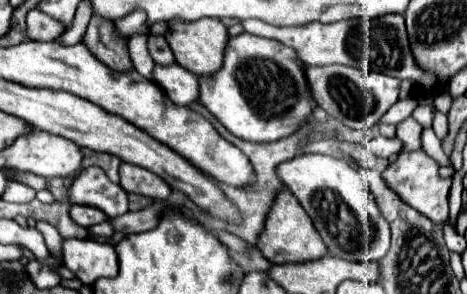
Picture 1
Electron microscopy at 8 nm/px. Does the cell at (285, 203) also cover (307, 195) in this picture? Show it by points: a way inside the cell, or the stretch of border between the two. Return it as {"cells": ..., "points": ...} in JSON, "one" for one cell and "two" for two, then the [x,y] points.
{"cells":"two","points":[[284,187],[289,189],[295,195],[295,198],[299,200],[305,212],[311,218],[314,229],[318,234]]}

